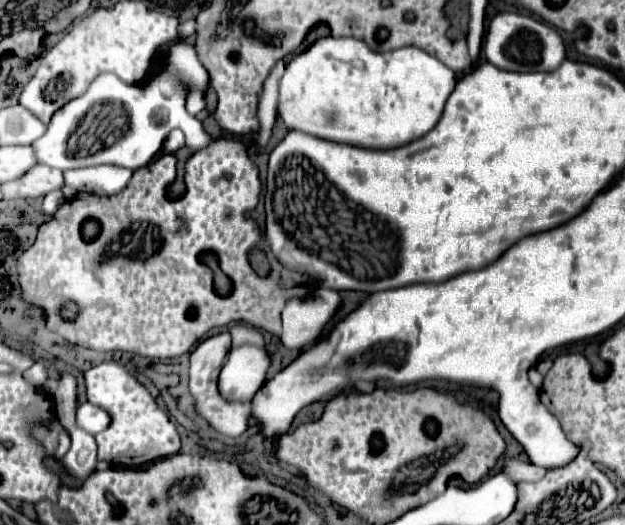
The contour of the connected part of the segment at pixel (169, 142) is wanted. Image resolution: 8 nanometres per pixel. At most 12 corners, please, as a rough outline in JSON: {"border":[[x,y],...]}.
{"border":[[172,130],[164,142],[164,152],[184,146],[182,130]]}

